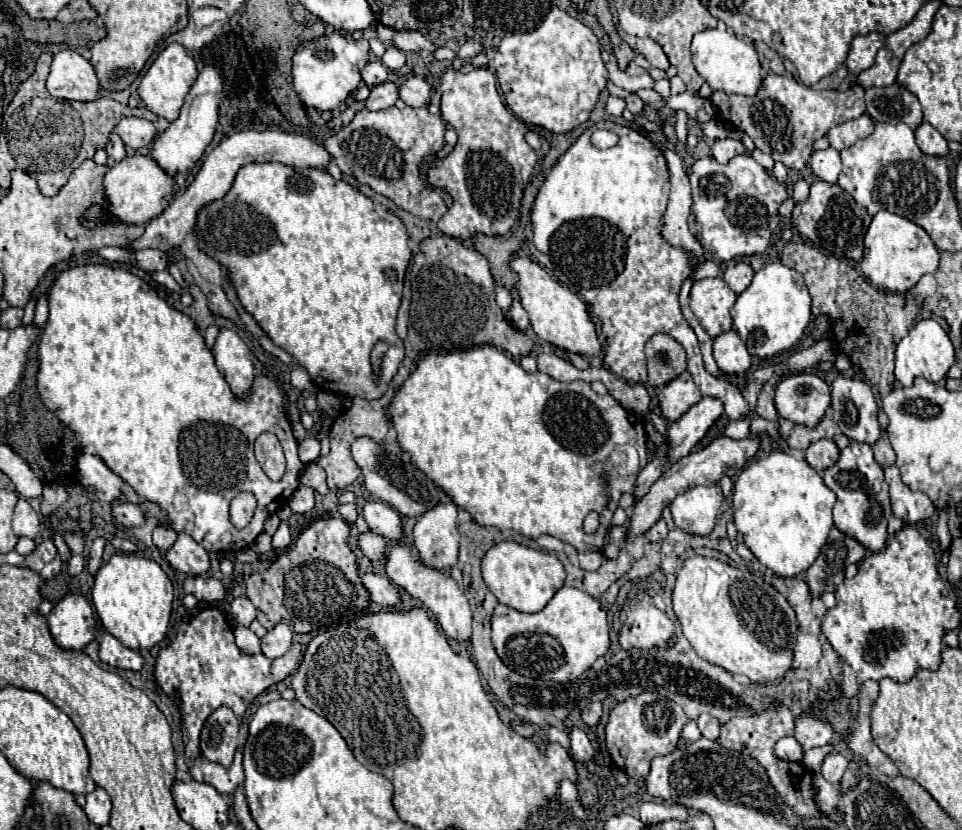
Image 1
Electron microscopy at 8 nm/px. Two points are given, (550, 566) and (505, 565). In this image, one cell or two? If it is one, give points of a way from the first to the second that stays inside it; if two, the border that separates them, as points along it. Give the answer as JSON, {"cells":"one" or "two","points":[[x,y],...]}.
{"cells":"one","points":[[512,560]]}

